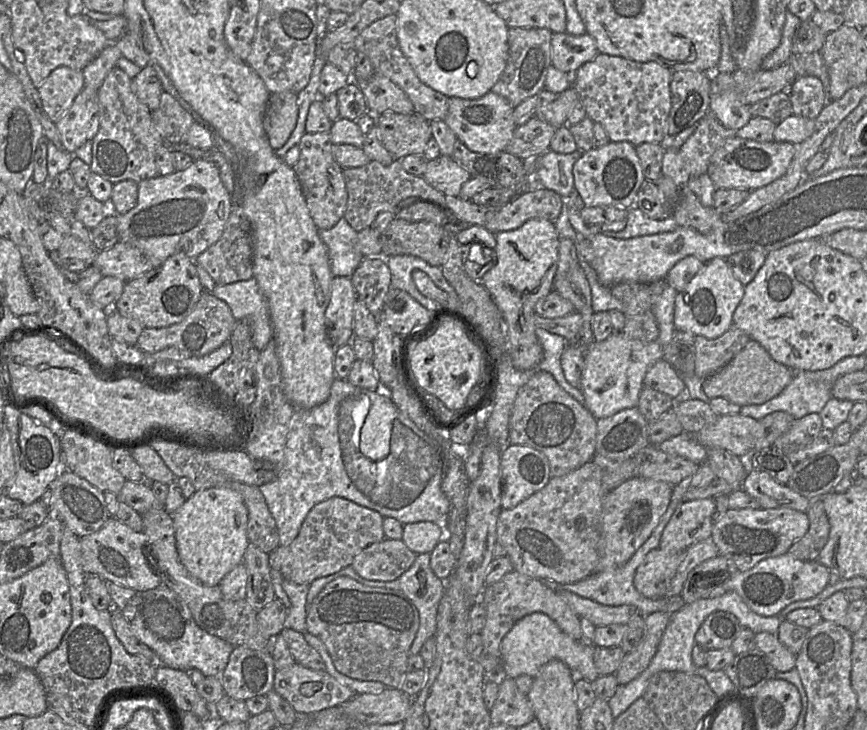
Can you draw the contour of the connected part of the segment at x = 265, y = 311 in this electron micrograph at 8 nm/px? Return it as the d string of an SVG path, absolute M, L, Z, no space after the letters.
M255 278L219 285L213 295L224 301L234 318L248 319L252 327L253 346L263 350L273 338L268 303Z

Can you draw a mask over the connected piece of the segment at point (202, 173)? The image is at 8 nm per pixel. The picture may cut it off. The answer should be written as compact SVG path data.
M196 159L183 170L176 170L168 175L157 175L138 183L136 205L127 213L117 214L119 242L139 249L155 267L177 252L184 252L187 257L194 259L219 240L231 207L232 196L222 183L217 166L212 161Z

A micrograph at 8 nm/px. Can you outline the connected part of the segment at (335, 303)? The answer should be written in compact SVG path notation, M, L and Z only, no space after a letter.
M333 277L325 321L328 339L335 349L350 343L354 337L353 319L356 300L357 294L351 278Z

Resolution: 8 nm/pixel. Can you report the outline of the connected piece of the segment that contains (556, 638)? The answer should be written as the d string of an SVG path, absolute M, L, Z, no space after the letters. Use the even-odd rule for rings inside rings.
M540 612L518 620L500 644L502 669L506 676L512 679L521 675L534 678L547 662L557 659L565 663L577 678L593 682L600 676L594 664L593 653L592 642L574 640L564 633L551 618Z

